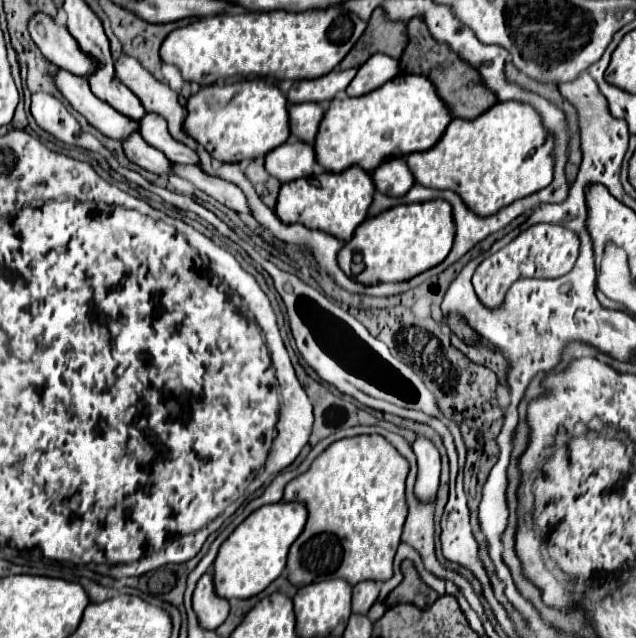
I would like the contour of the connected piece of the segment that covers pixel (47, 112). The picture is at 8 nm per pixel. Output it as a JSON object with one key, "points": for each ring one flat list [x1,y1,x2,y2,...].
{"points":[[35,93,35,95,32,95,30,111,35,123,43,131,53,135,55,139,59,139,67,145,83,147,87,151,95,151,109,161,109,151,93,135,81,131,77,119,53,95,49,95,49,93]]}

